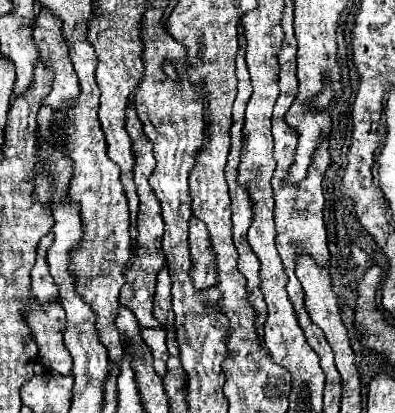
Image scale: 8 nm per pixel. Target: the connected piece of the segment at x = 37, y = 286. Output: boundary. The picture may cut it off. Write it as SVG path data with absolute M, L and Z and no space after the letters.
M48 233L40 239L38 243L38 255L36 255L36 265L32 267L32 295L36 297L38 303L52 303L58 299L58 287L54 285L50 273L48 273L48 263L46 263L46 251L53 243L53 233Z

